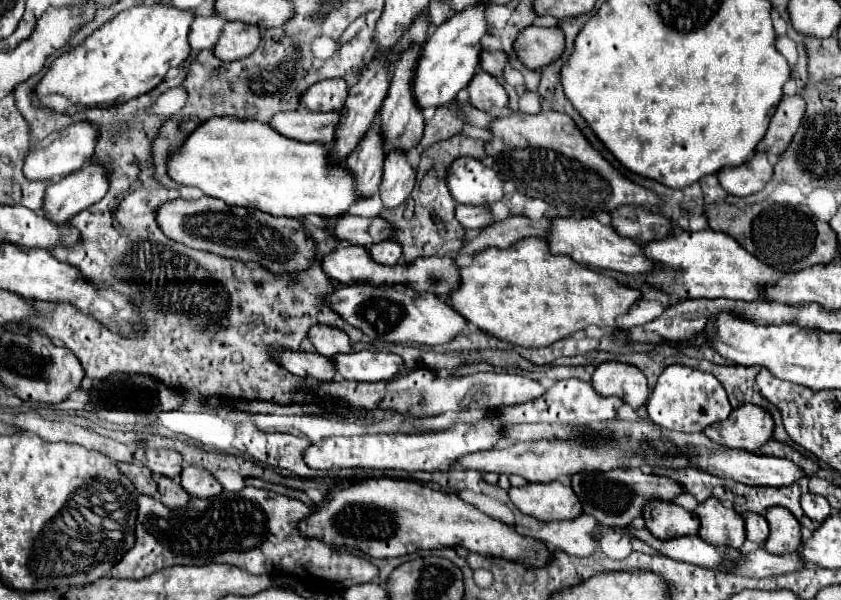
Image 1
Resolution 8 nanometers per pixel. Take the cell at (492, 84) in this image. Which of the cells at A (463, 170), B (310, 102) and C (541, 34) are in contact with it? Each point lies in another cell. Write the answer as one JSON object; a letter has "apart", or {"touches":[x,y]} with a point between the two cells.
{"A":"apart","B":"apart","C":"apart"}

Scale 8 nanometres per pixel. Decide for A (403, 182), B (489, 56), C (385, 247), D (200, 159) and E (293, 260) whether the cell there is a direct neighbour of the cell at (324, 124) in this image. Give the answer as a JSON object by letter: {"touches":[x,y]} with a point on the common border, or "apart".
{"A":"apart","B":"apart","C":"apart","D":{"touches":[295,140]},"E":"apart"}

